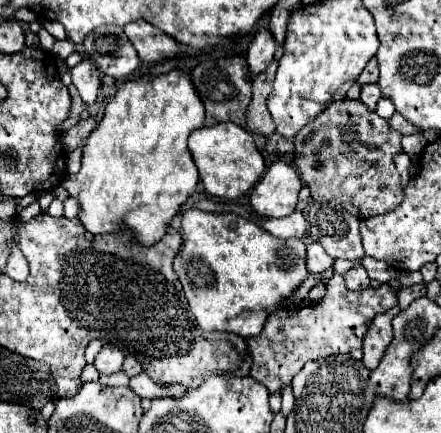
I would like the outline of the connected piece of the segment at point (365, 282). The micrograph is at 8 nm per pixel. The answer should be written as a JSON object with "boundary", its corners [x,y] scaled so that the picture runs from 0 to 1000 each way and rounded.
{"boundary":[[[807,614],[807,619],[794,619],[785,633],[780,633],[780,647],[785,647],[785,661],[794,670],[825,670],[839,661],[839,642],[830,633],[830,624],[821,614]]]}

